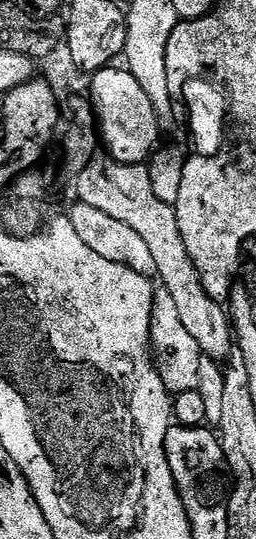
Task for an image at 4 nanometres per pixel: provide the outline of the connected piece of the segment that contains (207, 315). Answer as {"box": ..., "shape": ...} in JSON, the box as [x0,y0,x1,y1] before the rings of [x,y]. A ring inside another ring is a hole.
{"box":[74,156,234,364],"shape":[[[100,156],[75,178],[74,186],[80,202],[90,204],[90,208],[98,208],[98,212],[106,212],[106,216],[111,216],[113,220],[122,220],[122,224],[134,228],[134,232],[146,240],[148,254],[156,261],[157,272],[164,277],[162,288],[173,297],[181,313],[182,324],[186,332],[194,336],[201,355],[221,364],[227,363],[227,358],[234,354],[230,315],[221,303],[213,300],[209,290],[202,288],[202,280],[186,252],[186,244],[182,244],[176,211],[155,194],[149,167],[131,166],[118,163],[109,156]]]}

